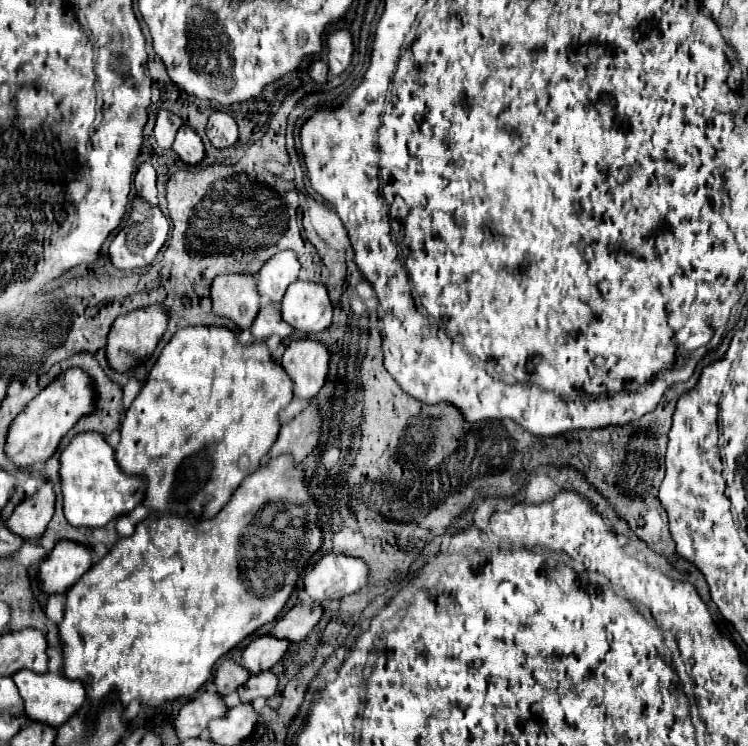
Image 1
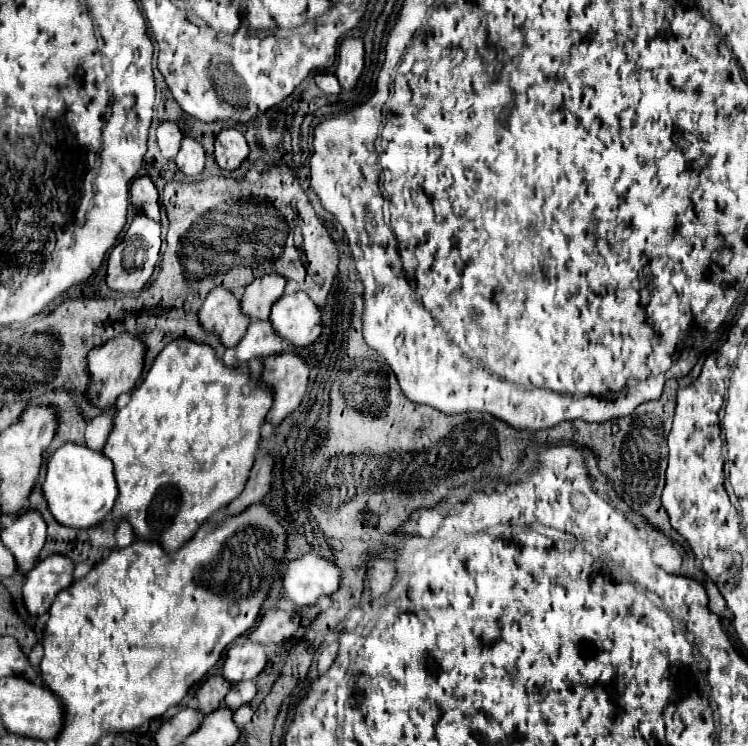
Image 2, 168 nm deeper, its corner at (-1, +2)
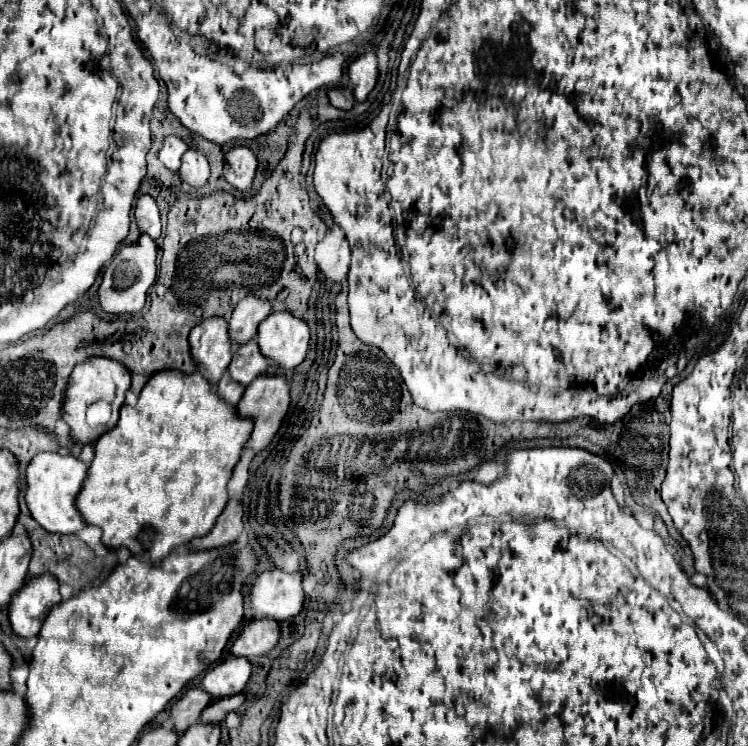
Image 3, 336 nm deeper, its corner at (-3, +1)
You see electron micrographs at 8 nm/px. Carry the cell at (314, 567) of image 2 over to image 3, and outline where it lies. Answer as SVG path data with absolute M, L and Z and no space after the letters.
M280 570L262 572L250 590L250 608L254 618L274 618L278 622L294 618L302 612L304 592L302 574L286 574Z

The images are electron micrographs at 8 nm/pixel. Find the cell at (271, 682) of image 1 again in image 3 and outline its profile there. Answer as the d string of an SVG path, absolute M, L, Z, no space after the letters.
M234 694L232 698L216 698L216 700L212 700L212 702L204 708L202 722L218 724L220 720L224 720L224 716L226 716L228 712L240 710L242 704L244 704L244 694Z

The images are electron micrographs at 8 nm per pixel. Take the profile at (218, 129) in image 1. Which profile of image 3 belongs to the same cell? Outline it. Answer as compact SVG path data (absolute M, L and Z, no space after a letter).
M236 146L224 156L224 178L240 192L252 188L252 180L258 170L258 160L250 148Z

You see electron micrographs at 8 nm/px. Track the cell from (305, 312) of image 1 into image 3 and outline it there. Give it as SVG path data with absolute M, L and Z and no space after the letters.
M274 312L258 326L260 352L280 368L288 368L288 370L296 368L308 352L308 342L310 342L310 332L306 322L300 318L294 318L290 312Z

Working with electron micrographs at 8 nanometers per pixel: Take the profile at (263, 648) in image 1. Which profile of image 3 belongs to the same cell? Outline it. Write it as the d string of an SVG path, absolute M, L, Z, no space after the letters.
M226 658L204 674L200 688L214 698L240 694L250 674L252 674L252 666L246 658Z

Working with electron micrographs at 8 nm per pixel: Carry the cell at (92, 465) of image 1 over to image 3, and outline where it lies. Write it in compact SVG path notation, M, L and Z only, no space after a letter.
M42 452L32 458L32 462L26 468L26 506L30 510L30 516L48 532L58 534L74 534L76 530L84 528L84 520L80 518L74 498L82 488L82 482L86 478L86 464L70 454L58 454L58 452Z

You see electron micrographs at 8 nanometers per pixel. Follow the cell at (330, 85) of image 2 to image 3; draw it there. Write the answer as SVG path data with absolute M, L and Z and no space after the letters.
M332 88L328 92L328 98L330 98L330 104L340 110L352 110L352 106L356 102L352 90L348 90L348 88Z

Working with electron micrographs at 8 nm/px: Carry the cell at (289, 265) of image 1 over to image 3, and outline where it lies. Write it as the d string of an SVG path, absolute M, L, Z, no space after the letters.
M246 296L242 298L230 320L228 320L228 332L230 332L230 342L232 346L244 344L256 336L258 324L270 314L270 304L262 298L256 296Z

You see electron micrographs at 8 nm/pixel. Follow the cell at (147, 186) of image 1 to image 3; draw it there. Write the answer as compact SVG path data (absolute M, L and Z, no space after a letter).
M152 196L138 198L136 208L134 208L134 218L142 234L148 234L154 240L160 236L160 212Z

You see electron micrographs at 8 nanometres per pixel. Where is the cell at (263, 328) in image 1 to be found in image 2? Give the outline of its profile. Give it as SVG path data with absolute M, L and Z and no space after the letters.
M250 321L246 335L236 345L238 363L248 363L252 357L262 357L282 351L282 339L274 333L270 321Z

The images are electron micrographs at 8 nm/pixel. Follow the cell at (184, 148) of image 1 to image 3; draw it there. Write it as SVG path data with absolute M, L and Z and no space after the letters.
M188 150L184 156L182 156L182 166L178 170L182 182L190 184L192 188L202 188L208 184L208 178L210 178L210 166L208 166L208 160L202 152L196 152L196 150Z

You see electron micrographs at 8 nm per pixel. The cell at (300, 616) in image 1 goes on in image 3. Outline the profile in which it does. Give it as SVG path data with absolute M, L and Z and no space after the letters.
M262 618L262 620L250 620L234 644L230 646L230 656L242 656L254 660L256 656L264 656L270 652L280 638L280 628L278 622L272 618Z

